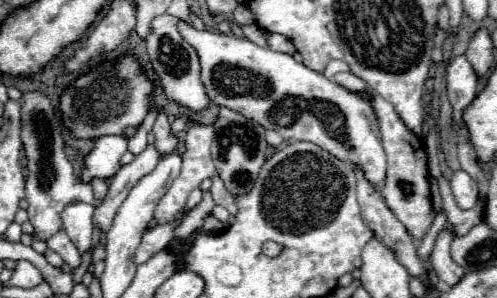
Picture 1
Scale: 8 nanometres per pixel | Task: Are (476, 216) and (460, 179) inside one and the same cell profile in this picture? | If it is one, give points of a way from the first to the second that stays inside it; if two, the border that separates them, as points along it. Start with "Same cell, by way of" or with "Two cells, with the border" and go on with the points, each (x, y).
Two cells, with the border (449, 178), (453, 198), (461, 210), (473, 208), (480, 198)

